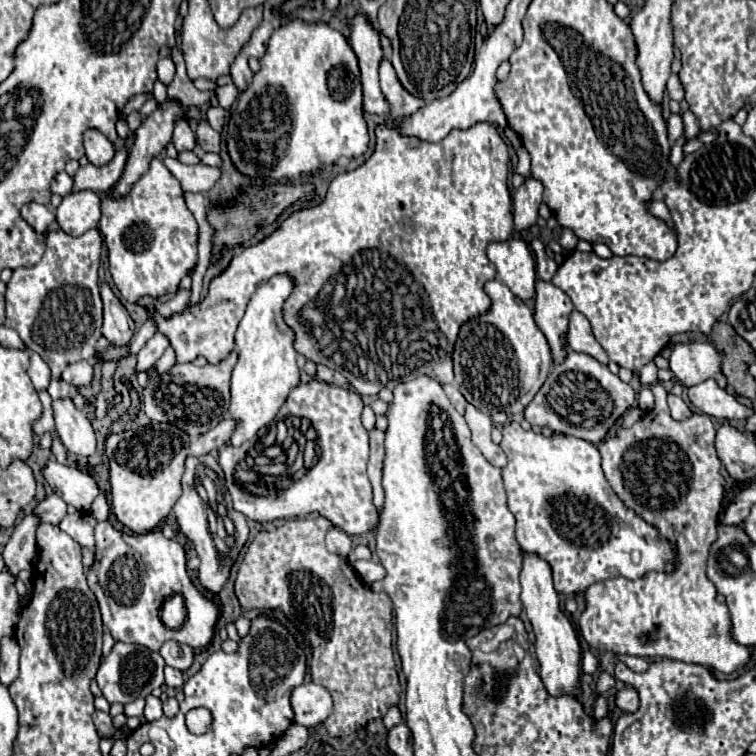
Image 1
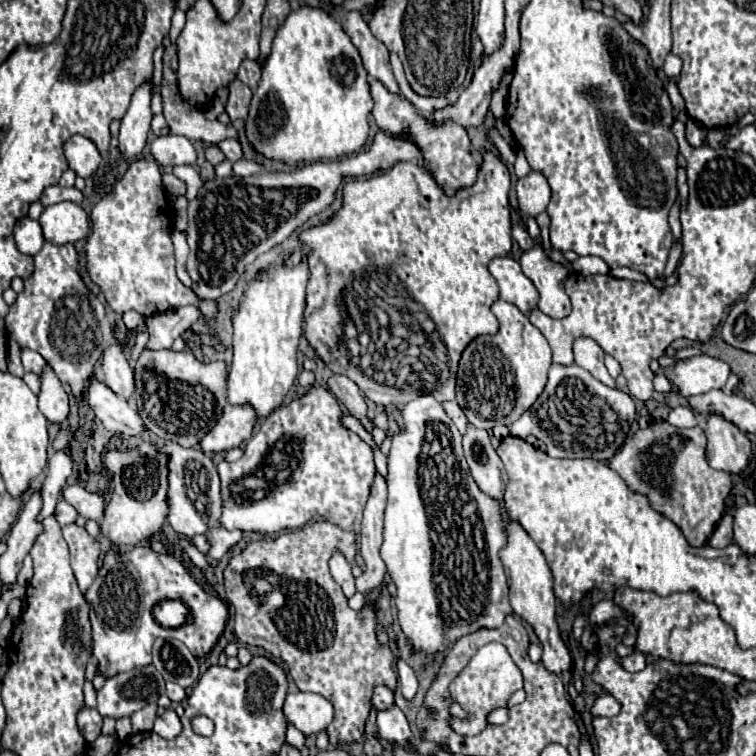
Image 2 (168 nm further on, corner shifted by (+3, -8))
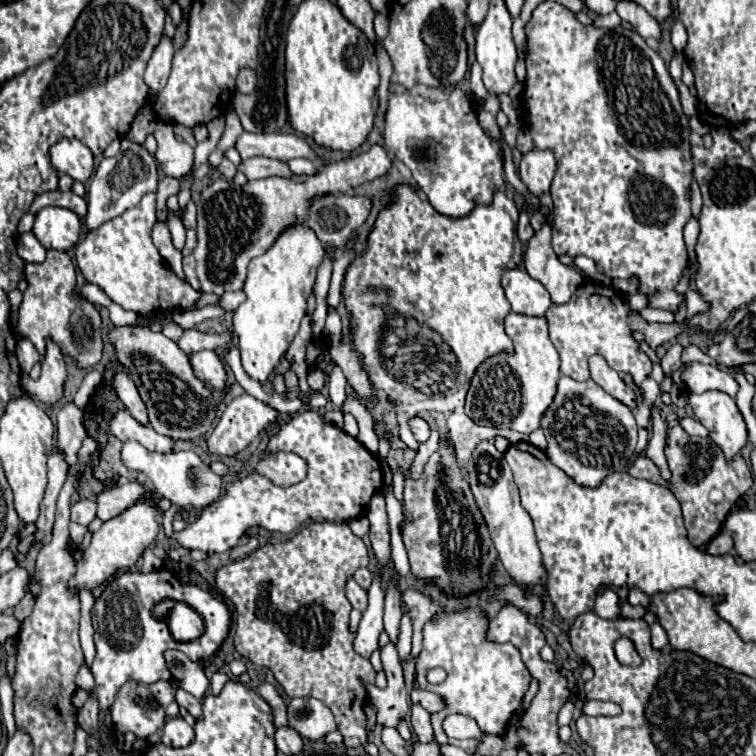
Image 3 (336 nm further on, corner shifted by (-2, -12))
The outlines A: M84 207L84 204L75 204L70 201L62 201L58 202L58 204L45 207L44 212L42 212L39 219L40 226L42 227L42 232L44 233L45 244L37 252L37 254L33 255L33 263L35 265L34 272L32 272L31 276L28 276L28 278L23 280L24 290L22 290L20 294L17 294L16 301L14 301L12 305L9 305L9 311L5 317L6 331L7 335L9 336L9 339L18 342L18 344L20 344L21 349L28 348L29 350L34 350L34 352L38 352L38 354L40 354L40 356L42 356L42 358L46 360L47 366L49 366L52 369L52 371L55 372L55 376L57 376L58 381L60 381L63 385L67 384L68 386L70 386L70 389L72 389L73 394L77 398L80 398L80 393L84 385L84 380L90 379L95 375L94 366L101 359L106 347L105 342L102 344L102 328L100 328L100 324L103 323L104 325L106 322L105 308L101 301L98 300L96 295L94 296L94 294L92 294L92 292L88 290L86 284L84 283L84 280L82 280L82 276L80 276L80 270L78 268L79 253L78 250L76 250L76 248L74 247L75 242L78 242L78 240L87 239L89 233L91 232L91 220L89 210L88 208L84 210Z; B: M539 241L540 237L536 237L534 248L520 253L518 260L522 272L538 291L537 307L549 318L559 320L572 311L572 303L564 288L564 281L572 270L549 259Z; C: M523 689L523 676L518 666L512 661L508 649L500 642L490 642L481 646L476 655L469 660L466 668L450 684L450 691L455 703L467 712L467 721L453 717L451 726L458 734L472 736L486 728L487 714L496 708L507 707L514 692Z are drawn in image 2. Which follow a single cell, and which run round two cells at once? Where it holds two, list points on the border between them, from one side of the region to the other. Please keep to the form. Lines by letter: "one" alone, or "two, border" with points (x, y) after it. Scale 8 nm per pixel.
A: two, border (45, 241), (58, 244), (73, 243)
B: one
C: one

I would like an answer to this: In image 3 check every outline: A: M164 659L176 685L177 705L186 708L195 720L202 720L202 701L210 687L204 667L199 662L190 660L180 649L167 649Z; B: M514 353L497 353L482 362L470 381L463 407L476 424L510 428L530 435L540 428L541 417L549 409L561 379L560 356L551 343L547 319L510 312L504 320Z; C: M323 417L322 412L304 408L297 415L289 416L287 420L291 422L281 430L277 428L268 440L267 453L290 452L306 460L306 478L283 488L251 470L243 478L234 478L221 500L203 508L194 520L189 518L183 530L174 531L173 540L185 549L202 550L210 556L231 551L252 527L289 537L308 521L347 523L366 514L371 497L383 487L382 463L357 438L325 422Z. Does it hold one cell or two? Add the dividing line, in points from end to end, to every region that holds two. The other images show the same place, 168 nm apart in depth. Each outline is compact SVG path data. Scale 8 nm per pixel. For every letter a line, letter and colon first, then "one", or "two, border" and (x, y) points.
A: two, border (176, 687), (182, 687), (201, 701)
B: one
C: one

